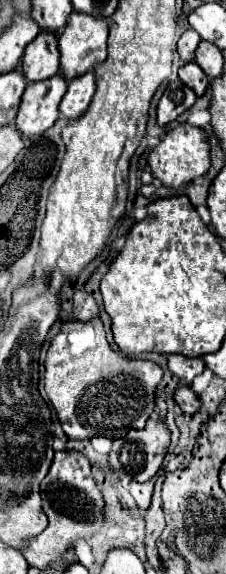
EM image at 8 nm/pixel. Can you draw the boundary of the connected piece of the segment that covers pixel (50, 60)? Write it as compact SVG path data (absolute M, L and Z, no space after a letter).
M38 33L32 45L26 47L22 57L22 73L28 83L50 79L60 71L60 53L56 47L54 33Z

